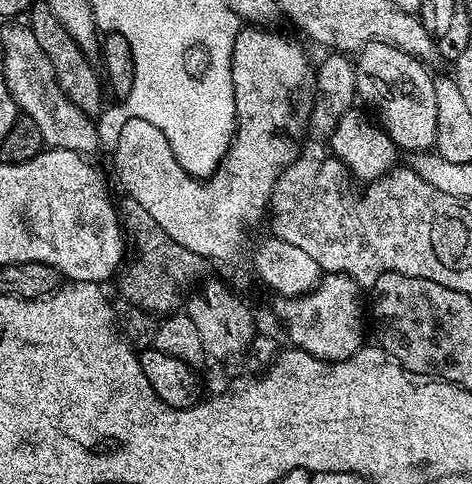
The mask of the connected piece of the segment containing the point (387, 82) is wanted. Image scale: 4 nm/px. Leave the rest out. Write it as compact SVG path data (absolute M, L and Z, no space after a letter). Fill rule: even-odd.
M381 42L362 47L356 55L355 65L360 101L369 102L368 109L390 140L402 151L432 151L437 145L435 88L434 75L425 71L426 65L398 47Z

